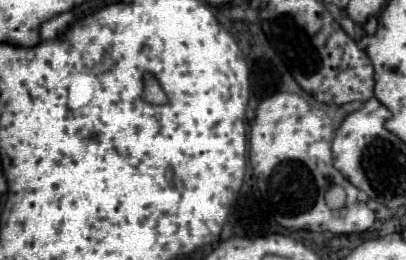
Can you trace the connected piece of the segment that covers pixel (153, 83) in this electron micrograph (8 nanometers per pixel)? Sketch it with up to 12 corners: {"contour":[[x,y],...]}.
{"contour":[[146,77],[144,101],[164,105],[166,93],[152,77]]}

